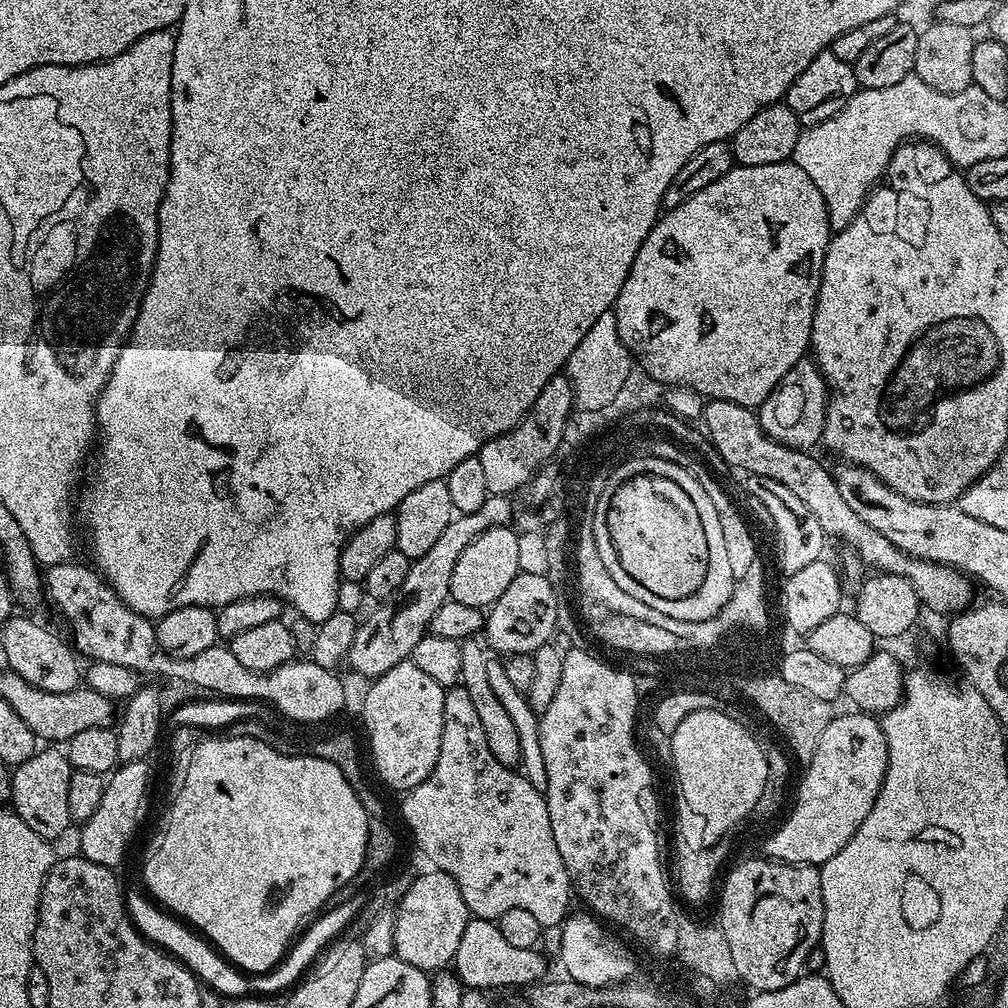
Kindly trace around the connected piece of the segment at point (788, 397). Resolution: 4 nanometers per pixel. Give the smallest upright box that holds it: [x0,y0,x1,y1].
[758,358,828,450]

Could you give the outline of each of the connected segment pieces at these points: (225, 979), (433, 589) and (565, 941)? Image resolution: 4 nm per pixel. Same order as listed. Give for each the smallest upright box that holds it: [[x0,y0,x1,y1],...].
[[126,887,256,998],[347,496,512,678],[558,911,636,988]]

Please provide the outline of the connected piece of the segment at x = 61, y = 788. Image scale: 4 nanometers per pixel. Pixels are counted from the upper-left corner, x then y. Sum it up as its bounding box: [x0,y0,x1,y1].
[10,746,73,842]

